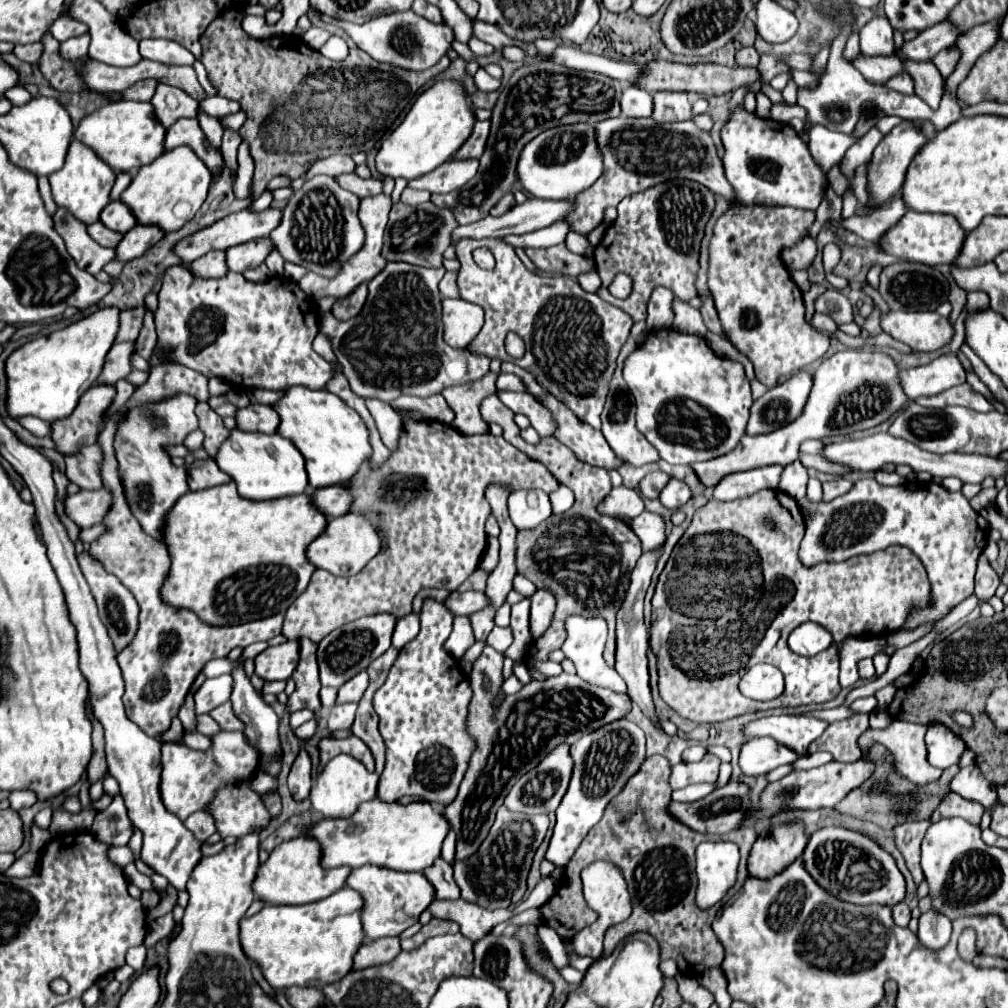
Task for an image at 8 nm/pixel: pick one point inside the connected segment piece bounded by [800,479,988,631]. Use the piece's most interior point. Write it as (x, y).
(948, 536)

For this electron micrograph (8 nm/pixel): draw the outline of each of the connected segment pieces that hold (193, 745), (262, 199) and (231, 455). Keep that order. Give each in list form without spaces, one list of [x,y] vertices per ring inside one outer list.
[[[197,731],[192,733],[184,732],[181,743],[194,750],[206,750],[211,746],[211,739]]]
[[[265,190],[260,197],[250,204],[249,207],[255,212],[263,211],[271,205],[272,199],[272,193]]]
[[[232,429],[230,437],[220,445],[216,463],[224,473],[228,473],[236,481],[238,493],[246,499],[254,499],[254,501],[276,499],[276,497],[304,493],[308,487],[304,455],[298,451],[298,447],[294,447],[290,439],[278,433],[266,435],[266,433]]]

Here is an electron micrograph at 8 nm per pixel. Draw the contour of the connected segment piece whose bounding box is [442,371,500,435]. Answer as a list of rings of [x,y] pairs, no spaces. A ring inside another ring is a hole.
[[[488,371],[482,379],[466,383],[466,385],[456,385],[448,387],[442,391],[444,399],[448,401],[450,409],[454,411],[454,421],[452,427],[464,435],[480,435],[488,433],[488,425],[482,419],[478,407],[480,401],[496,391],[496,379],[500,373]]]

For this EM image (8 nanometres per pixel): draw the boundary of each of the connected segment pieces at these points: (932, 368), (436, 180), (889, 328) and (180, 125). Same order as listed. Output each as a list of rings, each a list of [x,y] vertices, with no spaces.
[[[944,353],[928,365],[904,369],[900,373],[900,383],[908,399],[932,397],[948,387],[964,383],[964,367],[956,353]]]
[[[476,159],[448,161],[444,167],[436,167],[434,171],[424,174],[424,177],[412,179],[408,185],[412,189],[426,189],[430,193],[448,193],[464,187],[478,171]]]
[[[888,311],[880,315],[880,327],[896,341],[912,347],[914,351],[936,351],[952,339],[952,325],[936,311],[908,313]]]
[[[184,117],[184,119],[178,119],[166,133],[166,143],[164,147],[166,149],[174,149],[178,145],[188,145],[192,147],[192,151],[208,165],[208,169],[214,173],[214,179],[220,179],[222,175],[222,169],[224,169],[224,159],[220,155],[220,149],[212,147],[208,141],[206,141],[206,135],[204,131],[200,129],[198,125],[198,119],[192,117]]]

